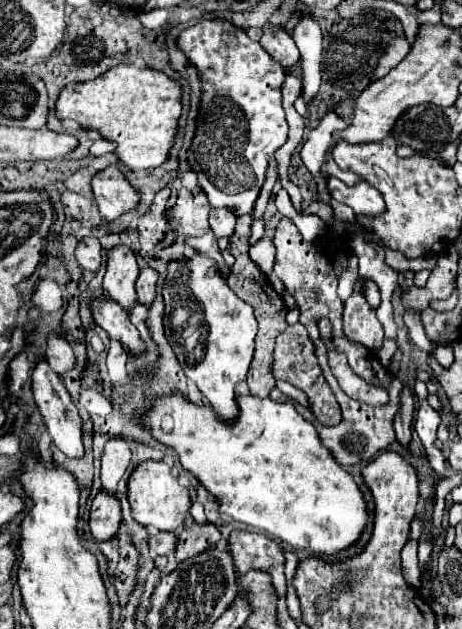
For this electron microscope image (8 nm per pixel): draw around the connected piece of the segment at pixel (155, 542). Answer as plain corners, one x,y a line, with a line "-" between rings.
160,531
148,539
148,547
152,555
170,555
176,547
176,533

